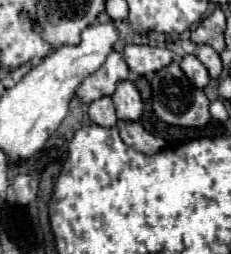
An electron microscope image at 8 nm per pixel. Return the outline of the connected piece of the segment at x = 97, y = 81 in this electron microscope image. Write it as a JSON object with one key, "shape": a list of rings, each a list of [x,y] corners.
{"shape":[[[113,51],[107,61],[95,71],[91,73],[89,77],[83,79],[83,83],[77,87],[77,93],[75,97],[81,101],[81,103],[91,103],[99,97],[105,97],[105,95],[111,95],[115,91],[115,85],[117,81],[121,79],[127,79],[129,75],[129,67],[127,63],[123,61],[123,55]]]}

